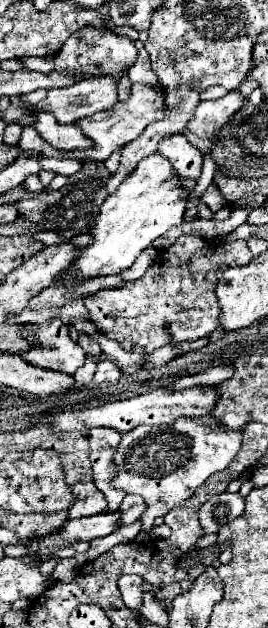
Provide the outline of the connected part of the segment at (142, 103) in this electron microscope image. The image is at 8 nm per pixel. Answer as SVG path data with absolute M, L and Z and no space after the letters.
M132 84L132 92L130 92L130 98L126 102L118 102L112 110L102 110L102 112L96 112L94 116L90 118L82 118L82 120L76 120L74 126L82 128L82 134L86 138L92 140L92 148L88 150L74 150L74 152L68 152L72 158L76 160L94 160L94 162L104 162L114 150L118 148L124 148L128 142L136 140L142 130L160 120L164 114L164 94L162 90L154 90L152 86L146 86L146 84Z

